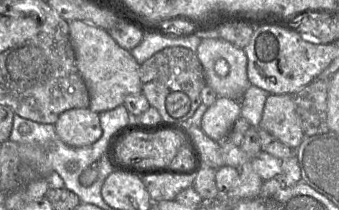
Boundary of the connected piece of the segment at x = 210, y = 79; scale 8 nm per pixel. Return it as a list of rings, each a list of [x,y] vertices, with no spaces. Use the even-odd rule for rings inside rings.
[[[204,38],[197,48],[196,54],[202,64],[206,83],[218,95],[233,100],[241,100],[252,85],[247,75],[247,56],[242,48],[238,48],[222,38]]]

